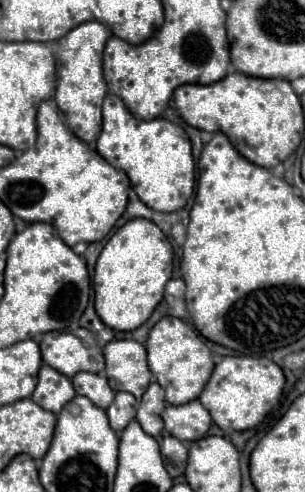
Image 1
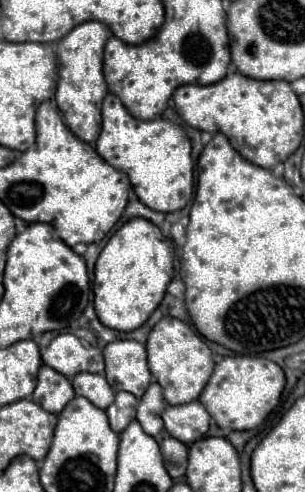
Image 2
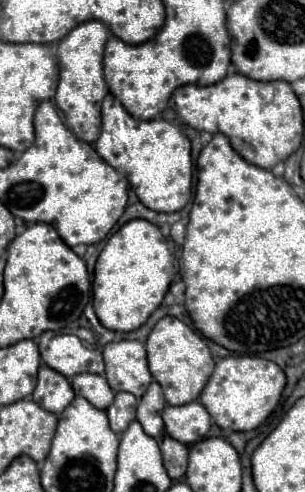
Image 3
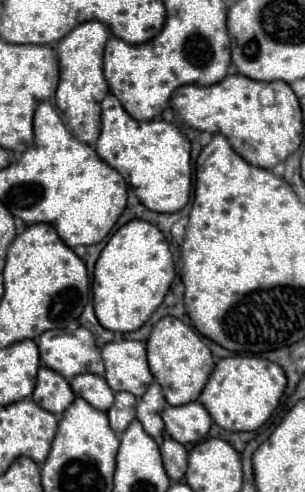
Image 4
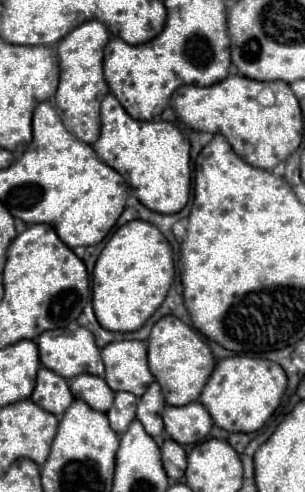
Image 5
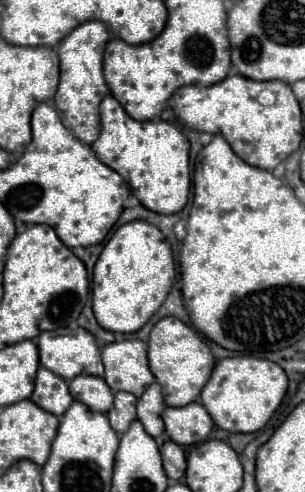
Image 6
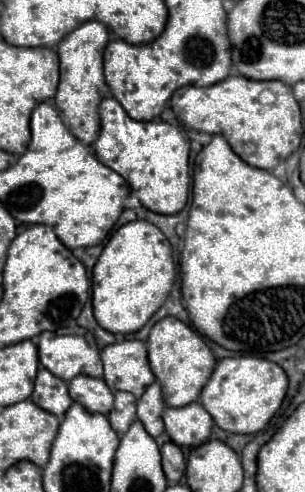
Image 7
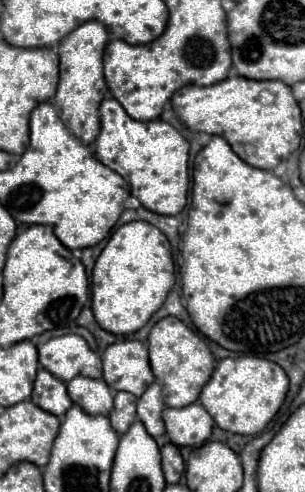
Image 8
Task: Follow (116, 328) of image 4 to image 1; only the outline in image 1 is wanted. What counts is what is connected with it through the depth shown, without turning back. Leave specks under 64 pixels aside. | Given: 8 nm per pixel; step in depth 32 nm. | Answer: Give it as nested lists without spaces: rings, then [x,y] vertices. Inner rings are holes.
[[[128,220],[104,246],[94,268],[94,306],[100,320],[120,332],[142,326],[164,296],[164,286],[172,278],[172,246],[162,230],[146,220]]]

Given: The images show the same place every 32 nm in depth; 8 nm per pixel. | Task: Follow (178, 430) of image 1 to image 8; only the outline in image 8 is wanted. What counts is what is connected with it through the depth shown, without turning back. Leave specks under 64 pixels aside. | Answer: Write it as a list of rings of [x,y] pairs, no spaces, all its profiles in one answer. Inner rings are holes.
[[[194,402],[184,408],[164,408],[162,412],[166,432],[176,446],[200,446],[210,434],[214,420],[208,416],[202,404]]]

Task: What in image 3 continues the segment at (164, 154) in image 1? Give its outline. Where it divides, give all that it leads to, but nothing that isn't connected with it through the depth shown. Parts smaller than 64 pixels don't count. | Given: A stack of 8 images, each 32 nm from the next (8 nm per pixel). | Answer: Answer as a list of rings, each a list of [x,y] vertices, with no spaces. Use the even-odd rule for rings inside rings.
[[[108,94],[101,106],[101,132],[94,148],[96,152],[118,172],[126,174],[140,202],[156,212],[176,212],[182,210],[193,193],[193,163],[190,158],[190,140],[184,130],[168,120],[136,120],[132,118],[114,94]]]

